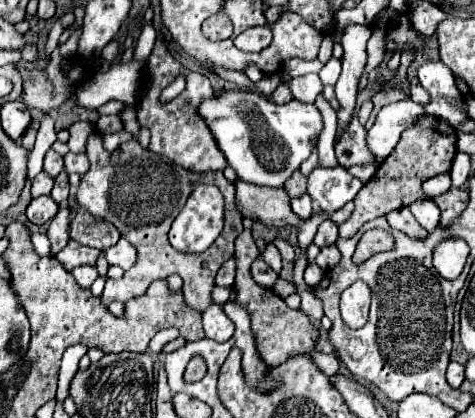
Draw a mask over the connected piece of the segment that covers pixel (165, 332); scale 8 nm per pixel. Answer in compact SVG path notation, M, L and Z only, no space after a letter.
M169 327L169 329L161 329L153 339L151 339L151 343L149 343L149 349L151 349L151 353L157 353L157 351L161 351L169 341L173 341L173 339L177 339L179 337L179 331L175 329L175 327Z

